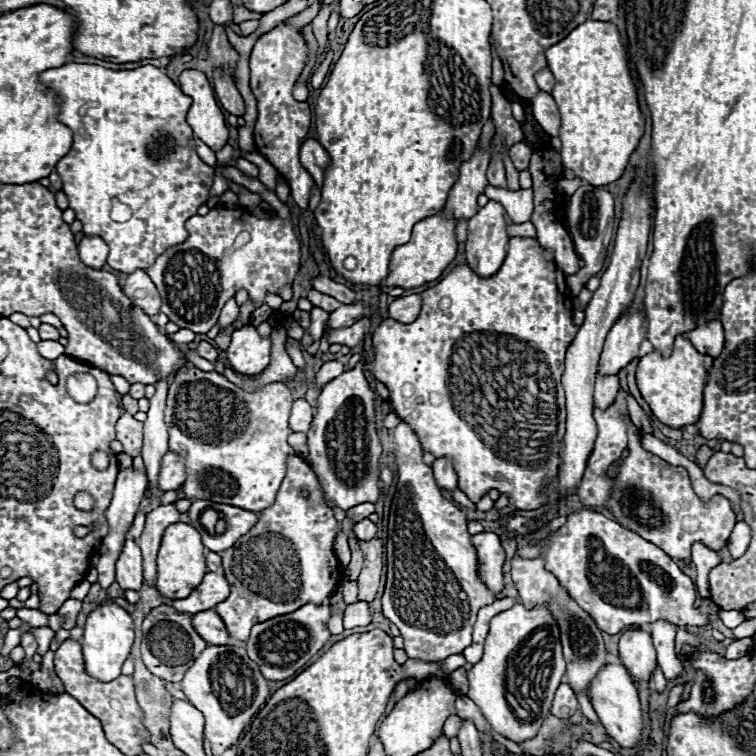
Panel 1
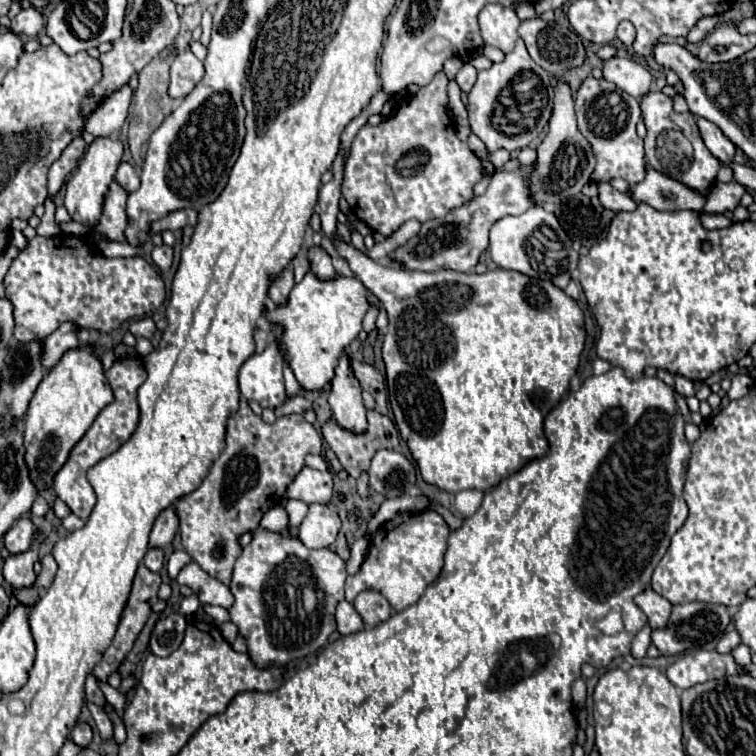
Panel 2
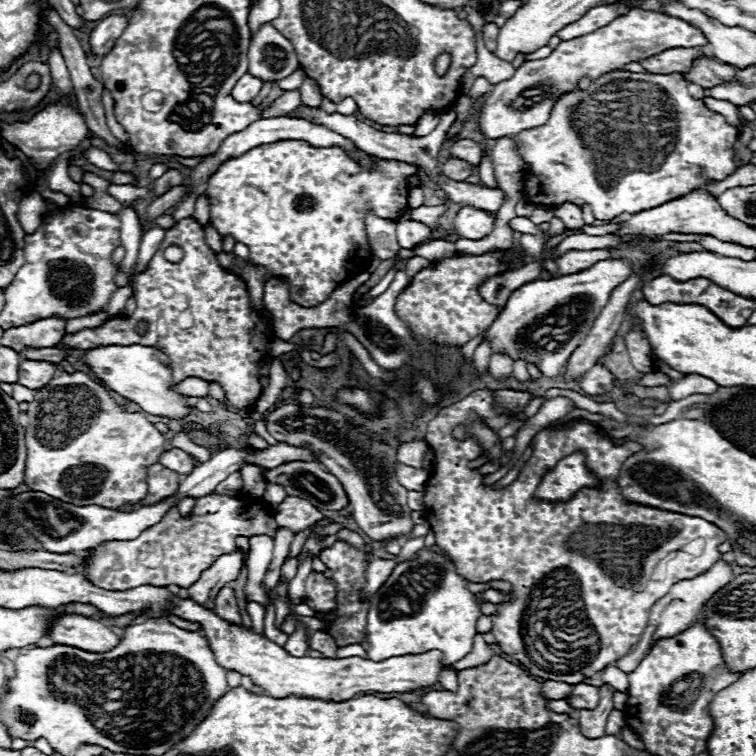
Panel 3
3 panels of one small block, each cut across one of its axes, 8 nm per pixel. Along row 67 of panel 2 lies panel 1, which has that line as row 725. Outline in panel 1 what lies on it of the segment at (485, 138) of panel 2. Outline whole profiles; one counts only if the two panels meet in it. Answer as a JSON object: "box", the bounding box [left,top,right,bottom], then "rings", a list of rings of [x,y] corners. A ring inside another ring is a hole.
{"box":[466,604,554,736],"rings":[[[514,604],[510,610],[504,610],[500,614],[496,614],[490,622],[490,634],[484,642],[484,656],[480,662],[476,662],[470,670],[468,670],[468,692],[466,696],[482,710],[484,718],[490,722],[492,730],[500,736],[510,734],[510,730],[514,730],[514,722],[518,722],[518,716],[514,716],[514,712],[510,710],[508,702],[506,702],[506,666],[508,666],[508,658],[518,650],[518,646],[532,636],[534,630],[538,628],[552,628],[554,626],[554,618],[550,618],[550,612],[544,606],[538,606],[534,610],[526,610],[522,604]]]}

